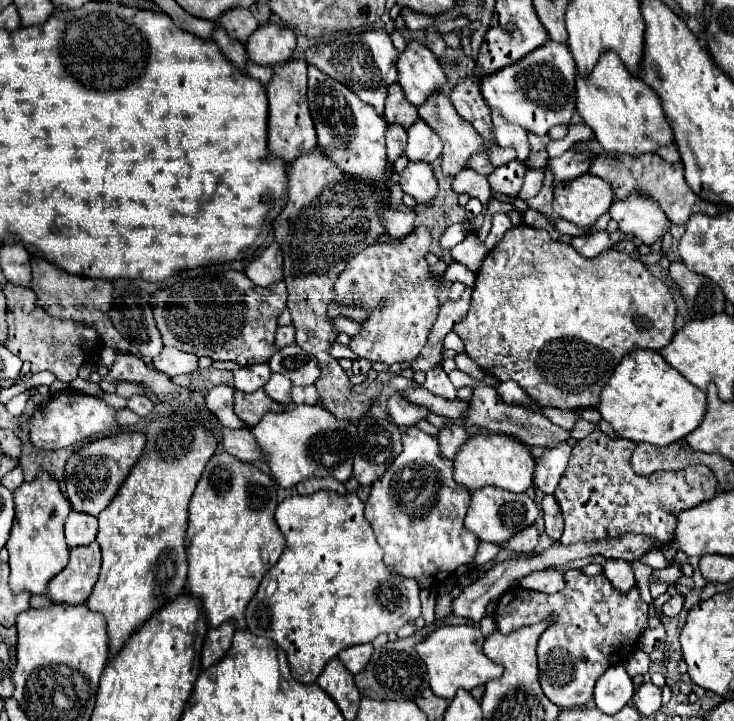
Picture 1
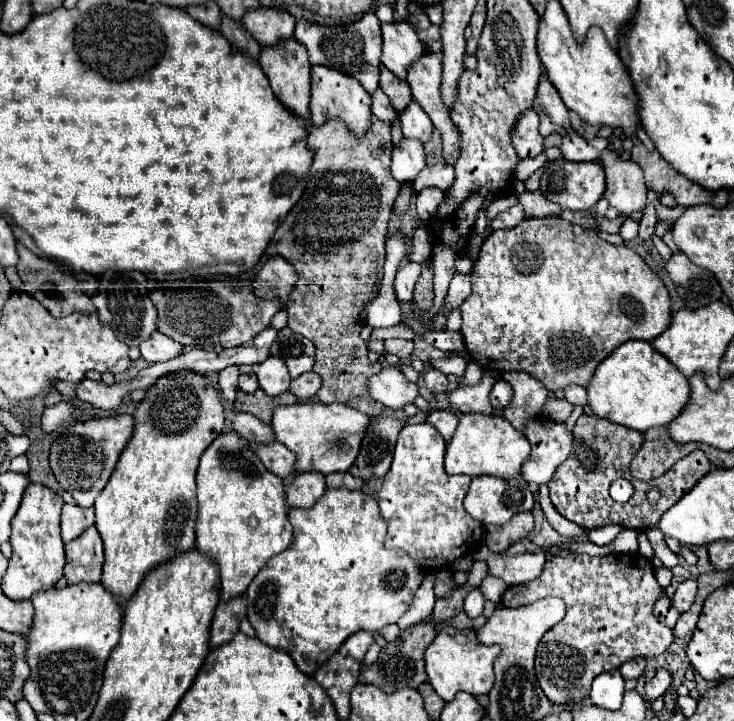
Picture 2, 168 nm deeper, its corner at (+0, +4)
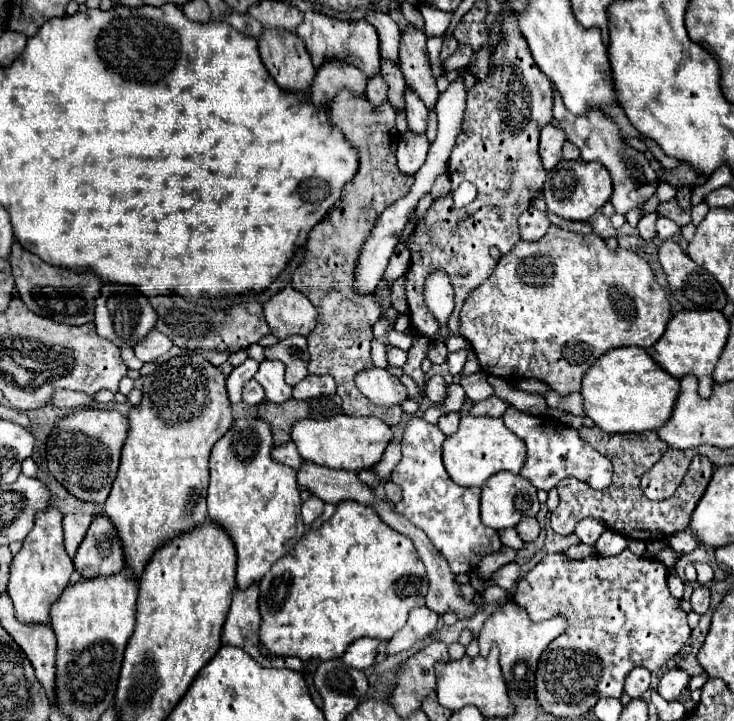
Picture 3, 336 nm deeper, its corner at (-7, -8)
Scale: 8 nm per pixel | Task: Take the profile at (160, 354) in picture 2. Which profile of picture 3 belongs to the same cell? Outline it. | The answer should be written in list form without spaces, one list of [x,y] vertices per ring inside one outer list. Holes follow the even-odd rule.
[[[152,330],[148,334],[146,340],[142,340],[136,348],[134,354],[136,358],[140,358],[142,362],[156,362],[160,356],[164,356],[168,350],[172,348],[172,340],[168,340],[168,336],[160,334],[158,330]]]

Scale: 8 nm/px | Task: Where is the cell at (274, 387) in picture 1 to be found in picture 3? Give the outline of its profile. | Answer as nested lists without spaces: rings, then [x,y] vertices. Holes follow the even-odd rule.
[[[280,360],[260,362],[260,368],[254,378],[266,390],[266,400],[284,404],[292,398],[292,388],[284,382],[284,364]]]

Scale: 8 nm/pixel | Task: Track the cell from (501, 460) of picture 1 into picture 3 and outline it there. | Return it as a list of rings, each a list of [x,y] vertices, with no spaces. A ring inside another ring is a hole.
[[[462,410],[458,432],[446,438],[442,454],[444,466],[458,486],[482,486],[490,476],[504,470],[520,474],[524,460],[528,458],[526,444],[512,430],[508,430],[500,418],[474,418],[468,410]]]

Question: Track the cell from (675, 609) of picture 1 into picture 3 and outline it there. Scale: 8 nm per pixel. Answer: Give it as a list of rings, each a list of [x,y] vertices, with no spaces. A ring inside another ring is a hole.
[[[704,586],[696,588],[690,596],[690,604],[692,604],[692,610],[702,616],[710,608],[710,590],[704,588]]]

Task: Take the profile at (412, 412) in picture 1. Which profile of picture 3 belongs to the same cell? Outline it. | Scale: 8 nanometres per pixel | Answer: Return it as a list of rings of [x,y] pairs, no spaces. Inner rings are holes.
[[[372,368],[356,376],[356,384],[360,392],[376,406],[400,406],[408,398],[406,386],[392,376],[388,370]]]

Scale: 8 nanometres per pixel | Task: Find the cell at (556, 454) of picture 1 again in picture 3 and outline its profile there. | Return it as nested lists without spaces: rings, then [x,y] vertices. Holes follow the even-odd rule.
[[[508,408],[502,416],[504,424],[526,442],[528,448],[528,460],[520,472],[526,480],[532,482],[534,488],[538,490],[552,490],[560,480],[574,476],[582,482],[586,482],[590,488],[604,490],[612,484],[612,462],[596,452],[588,442],[584,442],[578,432],[550,416],[532,416],[518,412],[514,408]]]

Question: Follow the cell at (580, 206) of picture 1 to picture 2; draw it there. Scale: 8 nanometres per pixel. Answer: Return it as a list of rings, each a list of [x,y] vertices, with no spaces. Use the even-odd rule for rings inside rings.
[[[559,158],[555,162],[547,162],[547,170],[541,176],[541,192],[547,200],[563,208],[589,210],[605,192],[605,172],[599,162],[569,162]]]

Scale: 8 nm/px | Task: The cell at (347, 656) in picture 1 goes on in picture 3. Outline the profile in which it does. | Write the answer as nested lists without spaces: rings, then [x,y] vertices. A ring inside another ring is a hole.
[[[356,640],[356,644],[350,644],[348,646],[348,652],[344,652],[342,656],[342,662],[350,668],[356,668],[356,670],[366,670],[370,668],[374,662],[376,662],[376,652],[378,652],[378,640]]]

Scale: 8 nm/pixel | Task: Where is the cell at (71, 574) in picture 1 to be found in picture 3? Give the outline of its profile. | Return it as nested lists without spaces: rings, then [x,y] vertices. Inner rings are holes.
[[[96,516],[84,542],[80,544],[74,566],[82,578],[112,576],[124,568],[118,536],[106,516]]]

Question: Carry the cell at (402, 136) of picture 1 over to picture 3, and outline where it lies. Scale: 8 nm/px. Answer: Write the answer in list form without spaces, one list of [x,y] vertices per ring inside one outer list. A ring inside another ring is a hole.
[[[374,76],[372,80],[368,80],[368,96],[366,96],[366,98],[368,98],[368,102],[370,102],[374,108],[382,106],[382,104],[388,100],[386,92],[388,92],[388,88],[386,88],[382,76]]]

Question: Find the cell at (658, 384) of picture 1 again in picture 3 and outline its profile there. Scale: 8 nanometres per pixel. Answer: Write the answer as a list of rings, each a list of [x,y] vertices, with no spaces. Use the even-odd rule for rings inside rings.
[[[614,348],[600,356],[600,360],[584,374],[582,396],[586,416],[590,416],[600,430],[608,434],[642,434],[658,430],[670,420],[676,398],[680,396],[680,380],[668,376],[644,348]]]

